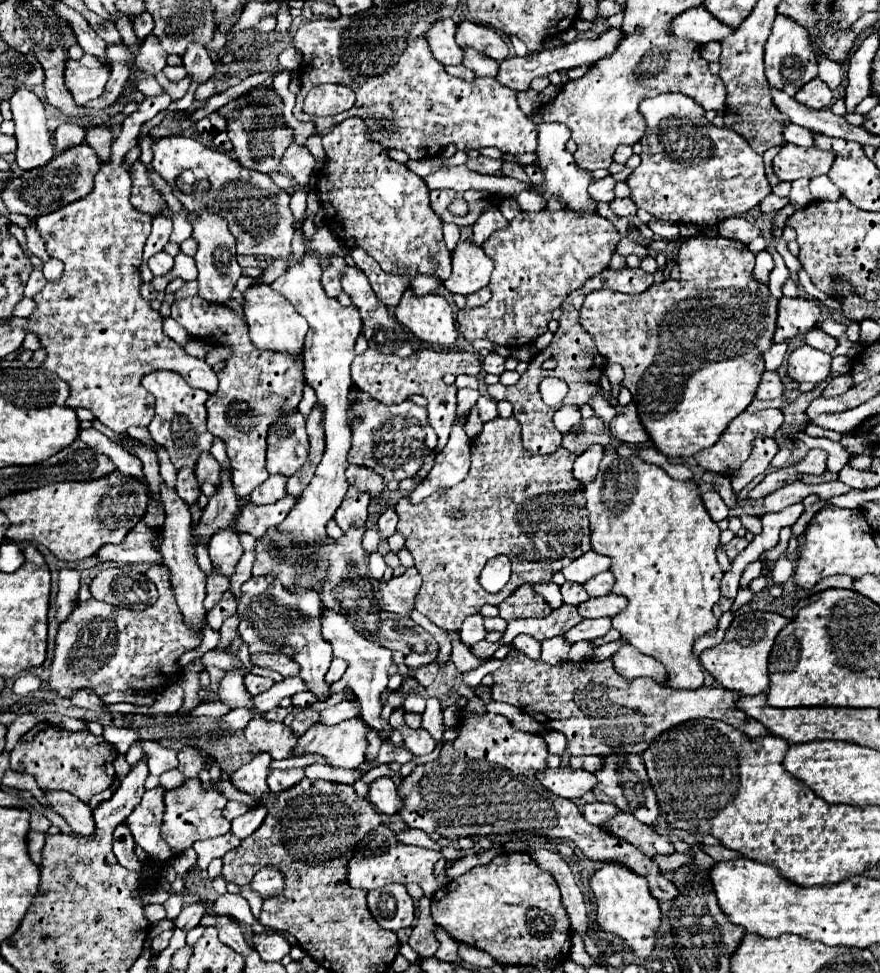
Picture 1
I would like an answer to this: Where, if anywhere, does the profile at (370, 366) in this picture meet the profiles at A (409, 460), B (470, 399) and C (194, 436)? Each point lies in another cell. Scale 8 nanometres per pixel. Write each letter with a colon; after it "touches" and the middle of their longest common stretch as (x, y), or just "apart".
A: touches (378, 400)
B: touches (456, 404)
C: apart

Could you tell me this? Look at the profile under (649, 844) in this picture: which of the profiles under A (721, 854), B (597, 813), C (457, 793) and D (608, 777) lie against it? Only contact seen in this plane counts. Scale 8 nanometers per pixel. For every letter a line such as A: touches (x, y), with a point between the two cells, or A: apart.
A: apart
B: touches (612, 818)
C: touches (628, 842)
D: touches (637, 818)

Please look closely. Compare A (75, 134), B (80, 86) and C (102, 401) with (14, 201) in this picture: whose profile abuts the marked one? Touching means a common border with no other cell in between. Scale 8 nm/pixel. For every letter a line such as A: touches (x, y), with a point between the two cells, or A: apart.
A: touches (71, 146)
B: apart
C: touches (73, 200)

